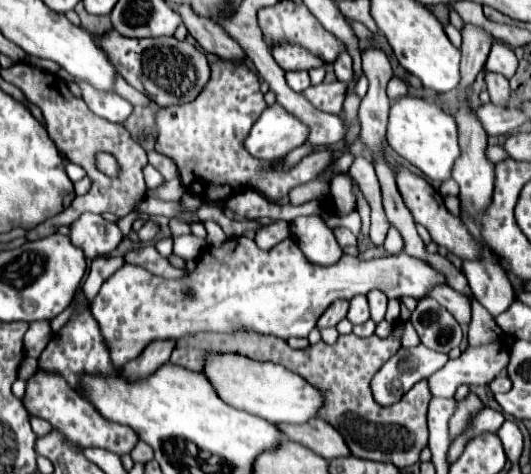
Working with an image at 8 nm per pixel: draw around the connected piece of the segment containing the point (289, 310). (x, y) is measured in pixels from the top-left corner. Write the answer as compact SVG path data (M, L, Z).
M239 237L239 239L235 239L235 245L233 245L233 239L227 239L227 241L223 243L223 247L219 247L219 249L213 249L213 247L207 249L207 251L197 259L197 271L193 271L193 273L189 273L187 277L181 277L181 279L163 279L163 277L157 277L157 275L145 271L143 267L125 263L119 271L115 271L115 273L103 283L99 295L97 295L95 301L91 303L91 313L93 313L95 321L99 323L99 331L101 331L101 337L105 339L105 345L107 345L107 349L109 349L109 355L111 355L113 365L115 365L117 369L121 369L127 361L135 359L135 357L143 351L143 347L145 347L147 343L151 343L151 341L155 341L155 339L181 339L183 335L193 335L193 333L199 333L199 331L229 333L229 331L235 331L235 327L239 327L239 329L251 329L251 331L265 333L265 335L277 335L277 337L281 337L281 339L289 339L289 337L307 337L309 331L315 327L317 319L321 317L321 313L323 313L335 299L351 299L351 297L355 297L355 295L365 295L365 293L369 293L371 289L375 289L375 281L377 281L377 265L379 265L379 267L385 265L385 267L393 267L393 269L395 269L393 273L387 273L387 281L395 281L395 283L397 283L397 285L395 285L395 291L399 291L399 295L409 295L409 297L425 299L425 297L429 295L429 291L433 291L433 287L445 283L445 275L443 275L443 273L439 273L437 269L433 269L427 261L417 259L417 257L411 257L411 255L407 255L407 253L403 253L403 251L401 251L401 255L389 255L389 257L371 259L371 261L359 261L357 257L343 255L335 265L323 267L323 265L311 263L311 261L303 255L303 251L301 251L299 245L295 243L295 239L291 239L291 237L283 239L281 243L277 243L277 245L275 245L273 249L269 249L269 251L259 249L259 247L255 245L255 241L249 239L249 237Z

